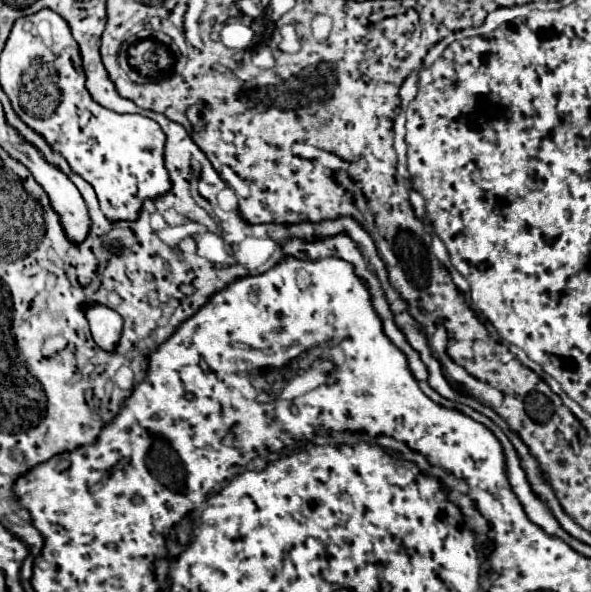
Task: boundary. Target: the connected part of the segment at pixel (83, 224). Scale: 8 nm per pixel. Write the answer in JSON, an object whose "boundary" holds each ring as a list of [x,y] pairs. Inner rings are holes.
{"boundary":[[[46,162],[46,166],[36,164],[30,168],[30,172],[34,174],[36,182],[46,190],[46,194],[50,196],[52,208],[58,212],[60,222],[66,230],[66,236],[72,242],[82,242],[88,234],[90,218],[88,218],[88,210],[86,210],[86,204],[84,204],[78,188],[54,164],[48,164],[48,162]]]}

